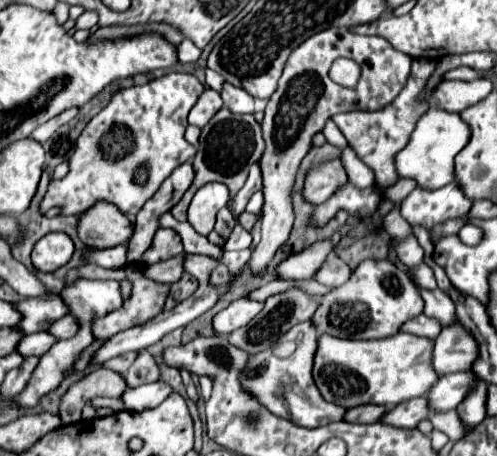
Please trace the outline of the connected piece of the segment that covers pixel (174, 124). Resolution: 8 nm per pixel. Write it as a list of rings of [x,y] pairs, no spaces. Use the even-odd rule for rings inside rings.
[[[173,71],[147,85],[115,91],[109,105],[101,109],[79,135],[77,149],[69,161],[69,173],[59,181],[51,181],[41,211],[47,213],[51,207],[61,207],[61,215],[81,215],[91,203],[105,199],[117,205],[123,215],[137,215],[171,171],[195,155],[195,147],[187,143],[183,135],[187,115],[203,89],[195,75]],[[139,163],[147,163],[151,171],[151,179],[143,187],[135,187],[131,179]]]

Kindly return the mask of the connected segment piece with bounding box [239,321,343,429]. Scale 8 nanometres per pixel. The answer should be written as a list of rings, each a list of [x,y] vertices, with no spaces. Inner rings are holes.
[[[311,321],[295,325],[291,331],[287,331],[275,347],[255,353],[247,359],[245,369],[239,373],[239,383],[241,387],[259,401],[267,411],[271,411],[277,417],[289,419],[301,427],[323,427],[331,421],[343,421],[343,407],[335,407],[335,403],[327,403],[311,377],[311,367],[313,367],[313,355],[315,355],[315,343],[317,343],[317,333],[315,327],[311,327]],[[283,343],[293,343],[295,351],[287,357],[279,357],[275,349]]]

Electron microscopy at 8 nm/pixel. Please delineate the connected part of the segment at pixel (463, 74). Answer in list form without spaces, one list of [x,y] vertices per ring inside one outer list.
[[[457,67],[453,71],[447,71],[443,75],[443,79],[461,79],[461,81],[473,81],[473,79],[481,79],[481,71],[475,71],[471,67]]]

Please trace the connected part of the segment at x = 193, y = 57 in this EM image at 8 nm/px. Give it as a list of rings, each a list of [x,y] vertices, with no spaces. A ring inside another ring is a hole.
[[[183,39],[177,45],[177,57],[179,57],[179,63],[195,63],[201,57],[201,49],[195,47],[189,39]]]

